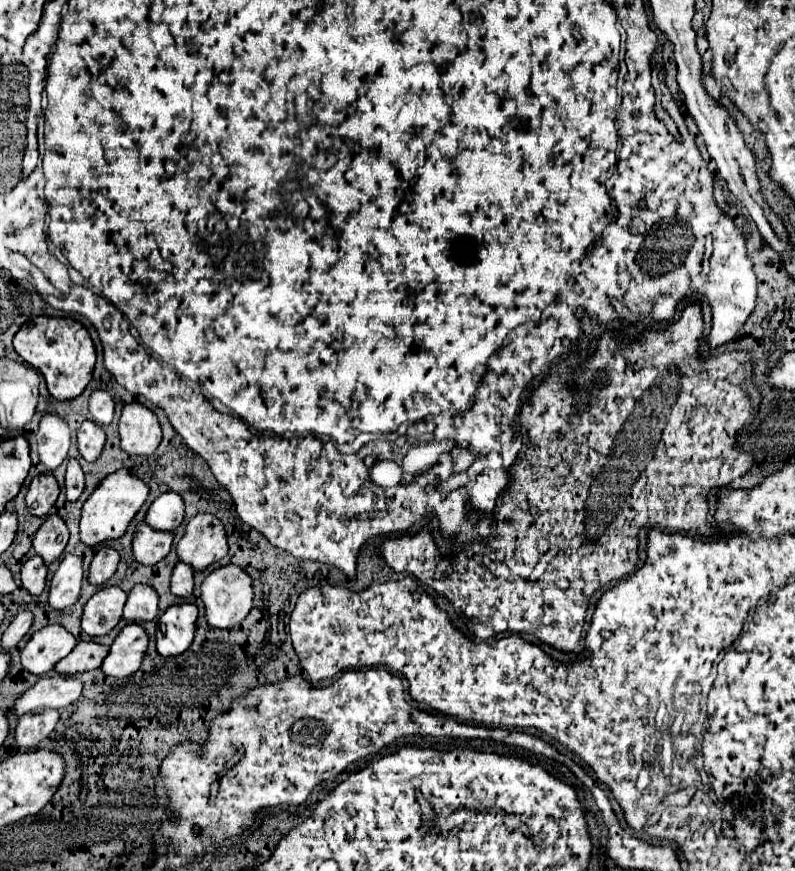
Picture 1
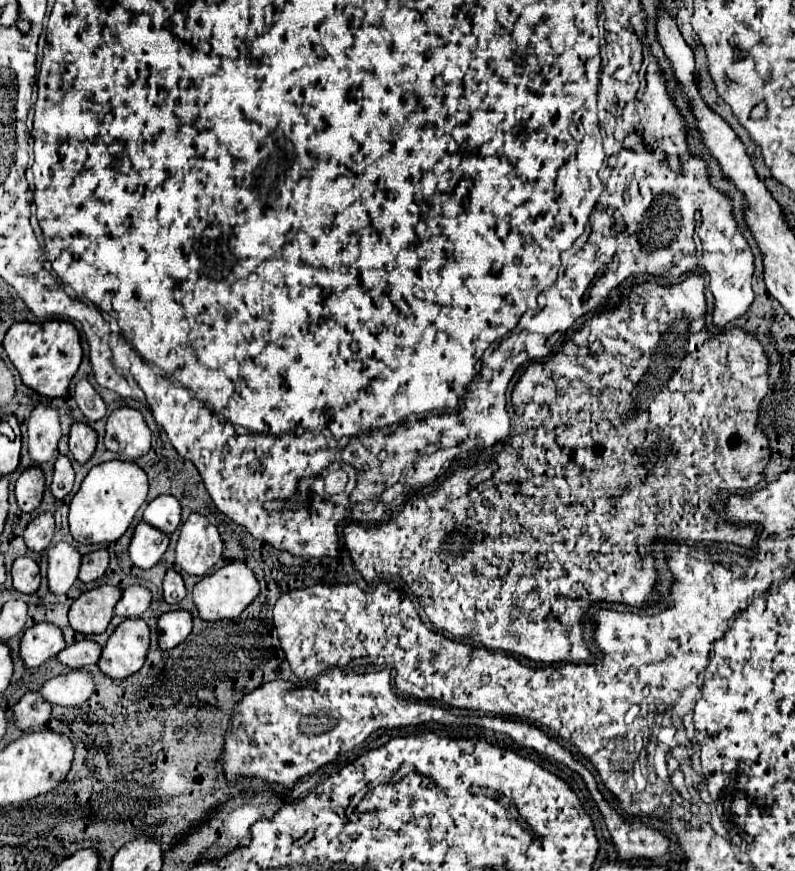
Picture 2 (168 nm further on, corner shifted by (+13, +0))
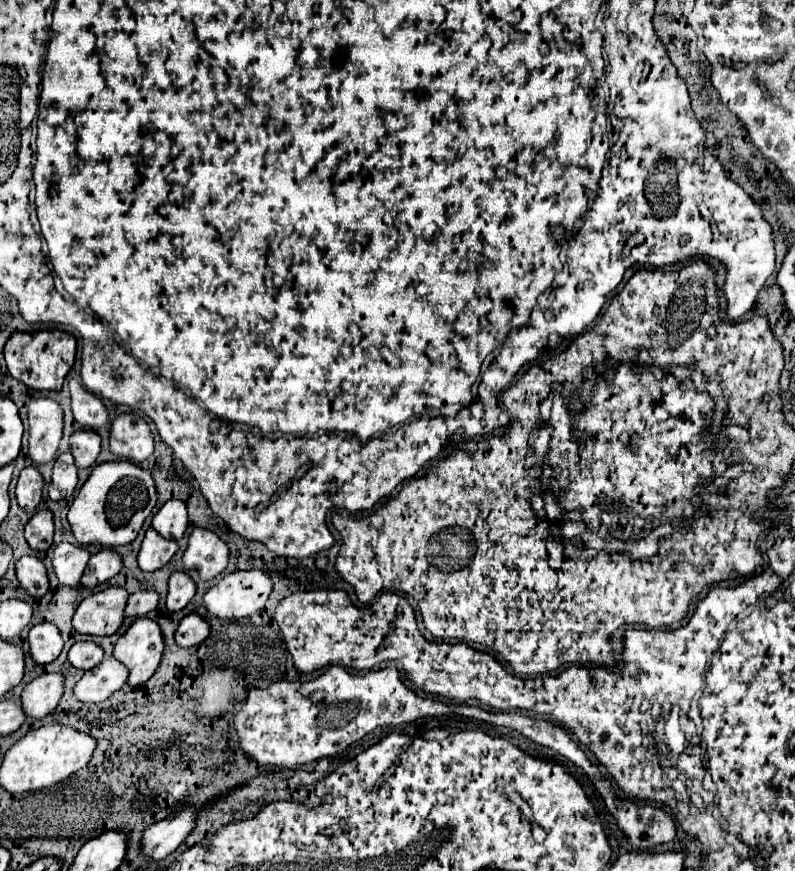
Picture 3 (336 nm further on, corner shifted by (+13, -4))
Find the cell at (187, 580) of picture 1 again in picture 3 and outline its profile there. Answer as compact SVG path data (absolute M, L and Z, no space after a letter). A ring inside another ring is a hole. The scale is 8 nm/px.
M172 573L170 577L170 589L168 589L168 599L166 599L166 607L168 611L180 611L184 609L192 597L196 595L196 583L188 573Z

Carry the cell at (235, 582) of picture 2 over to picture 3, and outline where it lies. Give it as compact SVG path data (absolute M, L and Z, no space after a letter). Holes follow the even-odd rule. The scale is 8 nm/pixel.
M236 571L206 591L204 605L220 619L240 619L260 611L270 593L272 581L264 571Z

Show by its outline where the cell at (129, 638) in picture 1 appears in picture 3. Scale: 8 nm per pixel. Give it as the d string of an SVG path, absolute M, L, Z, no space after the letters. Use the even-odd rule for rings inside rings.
M148 617L136 619L114 647L114 657L130 671L128 685L146 683L156 673L164 649L164 635L158 621Z

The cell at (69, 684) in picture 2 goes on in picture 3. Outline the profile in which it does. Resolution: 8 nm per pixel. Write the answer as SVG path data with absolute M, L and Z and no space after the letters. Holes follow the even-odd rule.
M106 657L100 665L86 671L74 687L74 695L82 703L102 703L112 693L122 689L128 679L128 669L114 657Z

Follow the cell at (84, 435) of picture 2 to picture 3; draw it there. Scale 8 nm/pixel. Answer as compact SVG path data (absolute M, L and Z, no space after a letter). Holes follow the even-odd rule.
M80 429L80 431L72 433L70 447L72 447L72 455L76 459L78 469L86 469L86 467L94 465L98 453L100 453L100 443L102 443L102 439L96 431Z

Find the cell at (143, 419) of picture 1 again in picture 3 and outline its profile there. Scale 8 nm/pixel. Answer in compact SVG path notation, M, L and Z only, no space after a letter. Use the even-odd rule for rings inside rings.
M136 413L118 415L110 429L110 449L132 463L148 459L154 451L154 439L148 423Z

